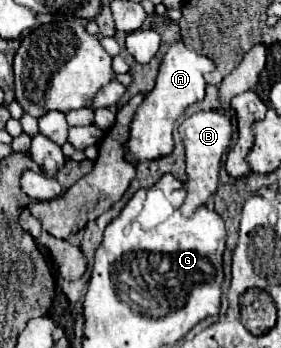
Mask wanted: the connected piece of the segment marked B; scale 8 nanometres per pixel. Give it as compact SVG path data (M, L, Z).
M197 112L179 126L181 140L185 144L185 172L187 174L187 194L181 206L181 212L185 216L191 216L200 206L205 204L205 200L215 194L217 182L219 182L219 164L223 152L231 144L231 120L225 114L219 112Z

